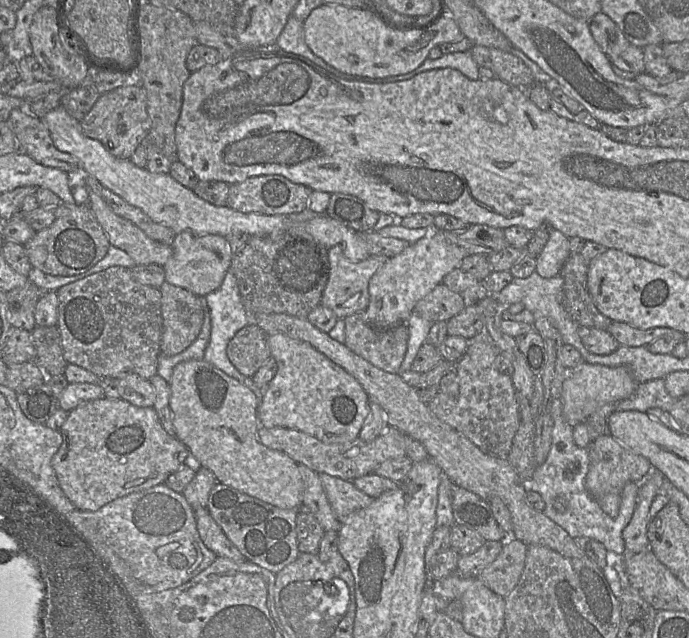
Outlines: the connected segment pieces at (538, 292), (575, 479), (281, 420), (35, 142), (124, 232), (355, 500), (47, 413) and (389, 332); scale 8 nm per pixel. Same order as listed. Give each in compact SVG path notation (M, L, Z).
M535 271L527 278L513 278L500 292L490 294L498 301L497 317L506 311L512 304L522 303L534 318L546 317L559 331L563 344L575 347L579 352L586 349L579 336L580 326L568 315L562 305L564 278L560 275L545 279Z
M539 376L534 379L530 406L534 425L535 418L547 412L553 419L553 428L551 431L551 446L546 460L537 466L529 480L523 482L526 492L535 491L539 493L546 504L543 513L563 528L573 539L592 538L602 543L607 551L623 555L625 542L622 532L633 517L639 485L637 483L626 484L622 491L618 516L612 518L607 515L585 487L585 479L590 464L587 448L591 444L591 435L587 423L579 423L574 427L570 426L563 416L561 399L546 401L544 387Z
M283 333L268 335L267 342L270 355L276 361L277 372L263 389L262 401L258 406L260 427L296 429L325 444L345 443L357 439L371 412L371 400L361 384L307 342Z
M15 108L7 121L16 136L20 151L37 163L67 173L80 169L80 162L76 157L55 147L48 128L40 118L26 109Z
M91 190L89 197L89 207L105 231L110 245L124 250L136 265L165 265L172 256L172 246L150 239L131 221L115 214L102 197Z
M325 473L317 474L334 515L341 524L374 501L374 498L359 490L353 481L346 481Z
M48 381L23 392L18 392L17 401L25 416L39 424L45 424L59 408L59 400Z
M363 312L344 318L345 345L374 366L397 374L405 358L409 330L406 323L377 330L366 323Z

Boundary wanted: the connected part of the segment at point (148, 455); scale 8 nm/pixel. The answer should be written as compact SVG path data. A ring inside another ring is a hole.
M104 397L101 399L88 401L78 405L76 408L68 412L68 417L59 431L63 436L63 442L59 450L52 458L52 467L56 473L59 485L64 494L75 505L75 507L80 510L95 511L119 497L126 496L133 492L146 490L164 483L166 478L172 472L180 469L184 464L189 465L195 470L195 472L197 472L197 467L195 467L197 463L194 459L192 459L192 456L190 456L186 446L181 441L179 441L176 436L169 435L163 429L158 419L157 413L153 407L137 407L122 398L112 399Z

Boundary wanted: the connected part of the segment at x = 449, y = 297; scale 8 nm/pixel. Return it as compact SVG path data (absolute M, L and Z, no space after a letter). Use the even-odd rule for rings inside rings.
M443 282L419 300L413 311L432 322L448 321L466 307L462 296Z

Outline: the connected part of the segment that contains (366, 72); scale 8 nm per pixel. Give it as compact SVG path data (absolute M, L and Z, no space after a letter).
M322 4L311 11L303 22L305 42L311 51L335 69L370 78L384 78L406 74L417 69L434 47L458 42L464 38L456 21L448 14L434 26L423 30L398 31L387 27L376 16L363 8L346 7L339 4Z

